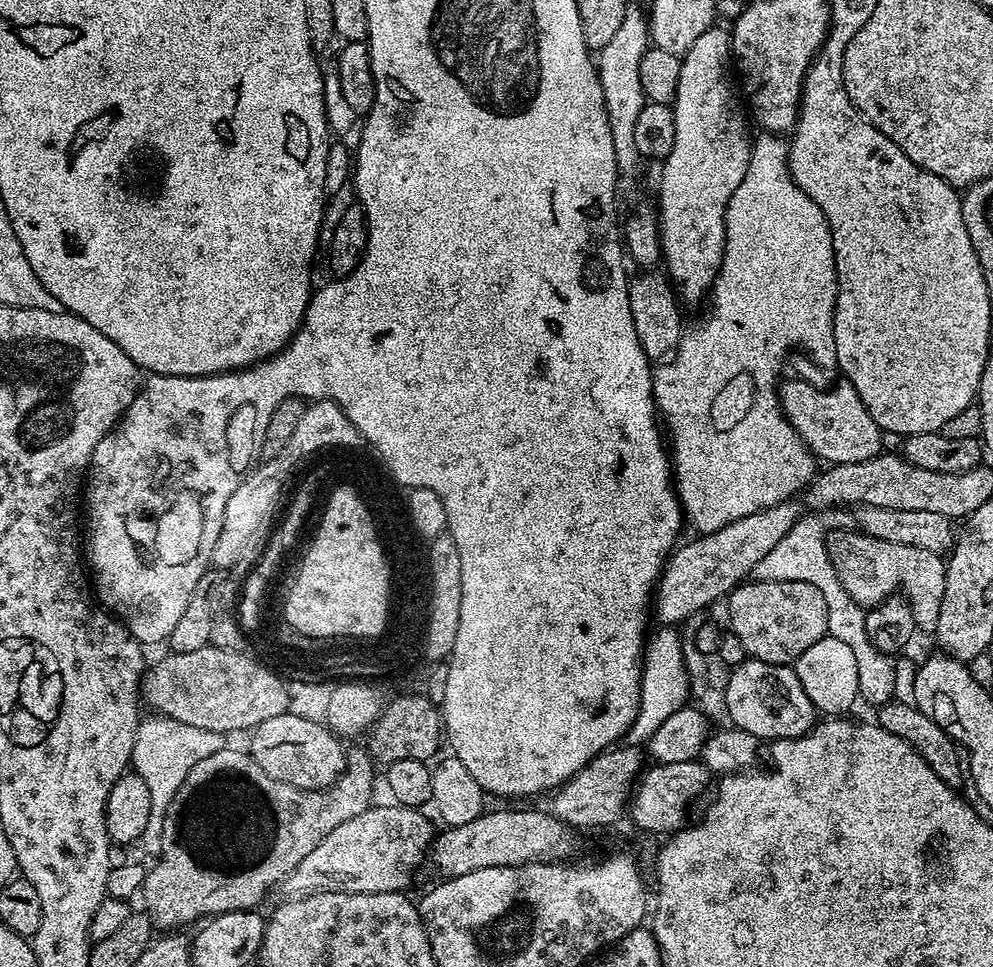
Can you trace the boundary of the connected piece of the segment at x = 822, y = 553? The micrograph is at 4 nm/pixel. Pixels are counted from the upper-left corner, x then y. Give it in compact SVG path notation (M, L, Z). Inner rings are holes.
M824 510L819 514L804 514L799 520L796 520L790 530L786 530L784 537L776 546L756 566L752 568L751 575L757 580L777 580L778 582L810 582L810 586L814 586L817 590L822 590L822 598L826 598L826 622L828 623L828 635L833 636L844 645L850 646L851 653L854 654L855 661L858 666L858 692L859 699L865 700L868 704L879 706L889 703L893 699L892 691L896 688L896 664L895 659L891 655L879 652L874 645L871 644L870 638L867 637L865 609L852 601L850 594L846 594L846 590L842 586L842 582L838 582L838 574L834 570L834 566L830 562L830 554L828 553L827 539L830 533L837 526L844 526L849 522L850 516L844 510Z

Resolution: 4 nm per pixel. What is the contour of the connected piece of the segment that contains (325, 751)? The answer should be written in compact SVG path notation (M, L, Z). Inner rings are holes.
M289 710L278 714L278 718L266 718L266 722L258 725L251 733L252 748L250 747L250 755L254 758L254 762L258 762L258 766L262 766L262 770L266 770L266 774L270 774L272 780L286 782L295 788L329 788L344 772L346 748L340 745L343 743L338 739L336 733L321 721L320 725L316 720L307 720L304 716L295 716L294 712Z

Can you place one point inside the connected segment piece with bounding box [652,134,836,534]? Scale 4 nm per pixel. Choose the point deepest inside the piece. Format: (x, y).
(734, 453)

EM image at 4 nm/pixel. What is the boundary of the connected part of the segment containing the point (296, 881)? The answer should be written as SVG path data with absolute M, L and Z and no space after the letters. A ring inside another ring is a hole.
M387 802L388 804L377 803L375 806L369 806L366 810L362 810L362 814L354 814L354 818L349 818L347 822L342 822L342 826L334 826L334 830L330 830L330 834L326 834L326 838L322 838L322 842L318 842L318 846L314 846L314 850L310 850L310 854L306 854L306 858L302 858L302 862L298 862L298 866L294 866L294 870L284 879L282 891L285 897L295 898L297 896L309 896L311 892L353 892L354 894L374 894L375 892L404 892L412 884L412 875L416 872L416 867L420 864L420 859L425 859L426 853L431 849L434 843L434 831L432 832L432 824L423 815L425 814L419 808L407 808L395 802Z

